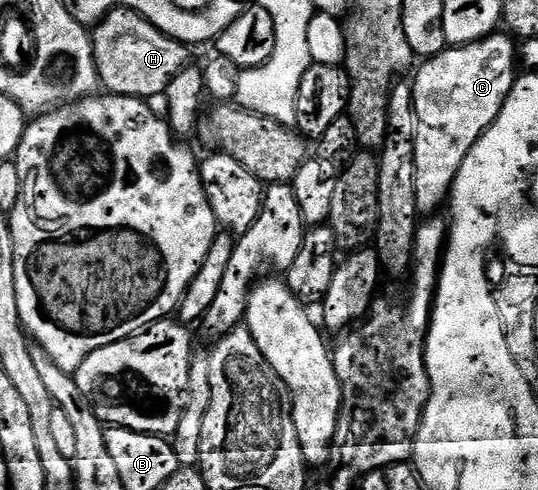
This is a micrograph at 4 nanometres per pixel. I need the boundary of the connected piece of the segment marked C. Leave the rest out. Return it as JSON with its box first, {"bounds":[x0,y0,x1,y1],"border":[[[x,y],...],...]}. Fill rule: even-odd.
{"bounds":[411,34,518,214],"border":[[[493,34],[482,38],[478,42],[473,44],[461,44],[459,46],[449,46],[444,49],[442,54],[432,56],[426,61],[423,61],[415,69],[416,80],[411,81],[412,89],[414,90],[414,114],[418,114],[418,142],[414,142],[414,170],[416,171],[416,177],[414,178],[414,190],[416,191],[416,197],[418,198],[418,210],[421,214],[436,214],[440,207],[445,207],[446,201],[449,199],[452,191],[452,183],[456,181],[456,175],[458,170],[462,166],[462,162],[466,162],[466,154],[470,154],[470,150],[478,142],[478,138],[482,138],[482,134],[488,129],[493,122],[498,118],[498,114],[502,110],[502,106],[506,102],[506,98],[510,94],[510,90],[516,85],[518,79],[518,44],[511,35],[505,34]]]}

